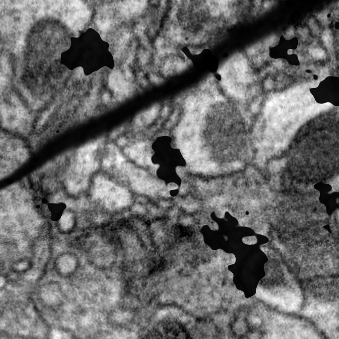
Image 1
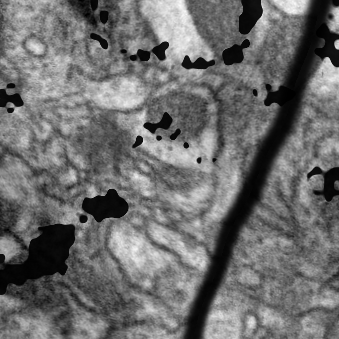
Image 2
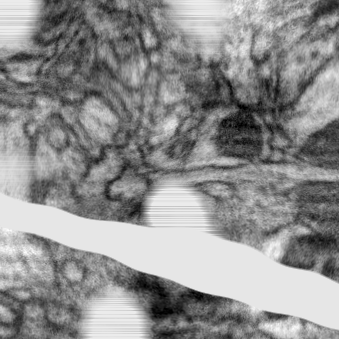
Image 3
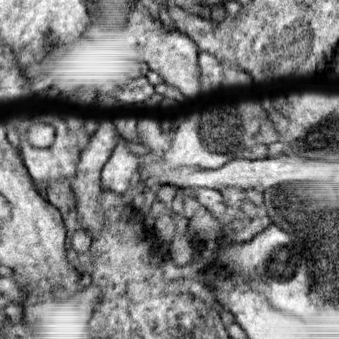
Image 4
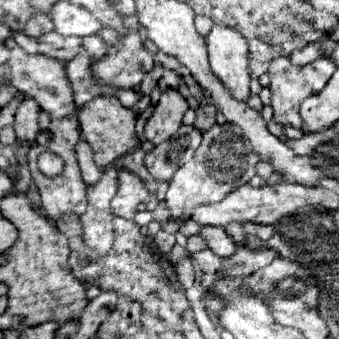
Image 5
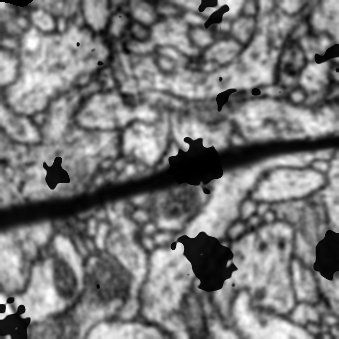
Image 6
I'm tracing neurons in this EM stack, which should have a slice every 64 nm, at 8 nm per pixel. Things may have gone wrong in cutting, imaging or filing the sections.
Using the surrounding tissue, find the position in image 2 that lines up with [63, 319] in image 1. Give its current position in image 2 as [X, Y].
[310, 291]

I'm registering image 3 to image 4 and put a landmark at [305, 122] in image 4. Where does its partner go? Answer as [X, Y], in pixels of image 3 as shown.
[311, 128]

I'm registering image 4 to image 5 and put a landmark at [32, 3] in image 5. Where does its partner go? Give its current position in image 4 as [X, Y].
[50, 35]

